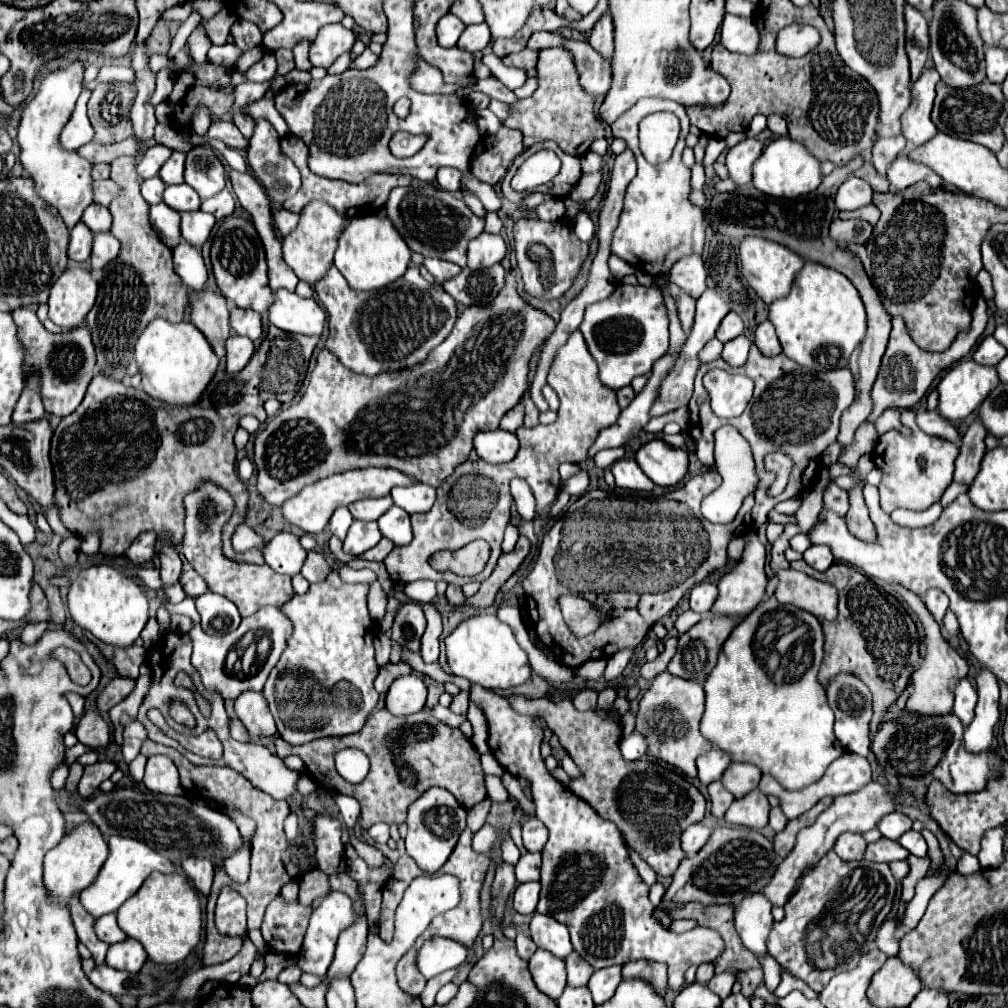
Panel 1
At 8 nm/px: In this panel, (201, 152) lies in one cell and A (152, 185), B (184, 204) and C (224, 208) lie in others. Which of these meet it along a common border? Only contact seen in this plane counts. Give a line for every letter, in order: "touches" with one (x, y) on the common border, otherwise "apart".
A: apart
B: touches (193, 190)
C: touches (213, 196)

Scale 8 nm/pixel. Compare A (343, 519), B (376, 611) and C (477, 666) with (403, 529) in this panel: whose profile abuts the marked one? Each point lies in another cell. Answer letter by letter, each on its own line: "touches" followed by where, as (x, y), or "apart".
A: apart
B: apart
C: apart

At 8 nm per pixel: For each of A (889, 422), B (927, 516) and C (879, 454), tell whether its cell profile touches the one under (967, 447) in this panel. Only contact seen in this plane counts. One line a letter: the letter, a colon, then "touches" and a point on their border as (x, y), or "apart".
A: apart
B: apart
C: touches (955, 461)

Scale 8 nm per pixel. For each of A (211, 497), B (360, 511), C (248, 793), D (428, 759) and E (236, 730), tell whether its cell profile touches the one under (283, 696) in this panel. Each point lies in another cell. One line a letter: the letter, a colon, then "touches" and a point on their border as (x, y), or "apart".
A: touches (289, 600)
B: apart
C: apart
D: touches (325, 736)
E: apart

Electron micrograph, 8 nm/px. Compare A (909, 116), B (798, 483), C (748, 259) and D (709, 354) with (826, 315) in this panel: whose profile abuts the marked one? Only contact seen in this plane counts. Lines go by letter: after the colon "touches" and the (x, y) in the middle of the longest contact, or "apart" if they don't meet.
A: apart
B: touches (794, 360)
C: touches (790, 286)
D: apart

